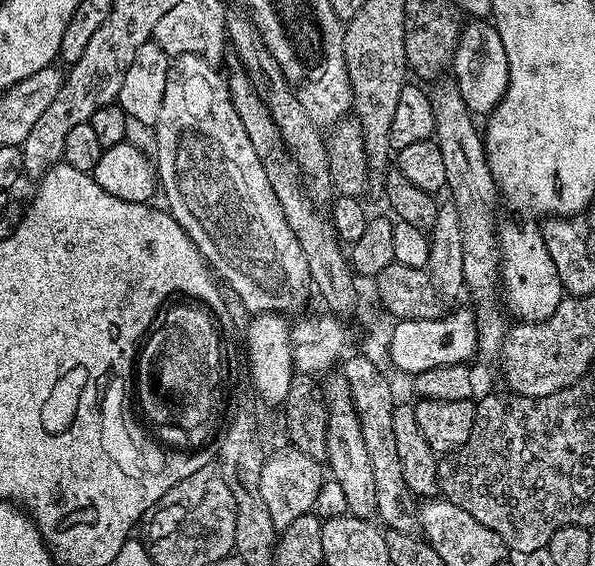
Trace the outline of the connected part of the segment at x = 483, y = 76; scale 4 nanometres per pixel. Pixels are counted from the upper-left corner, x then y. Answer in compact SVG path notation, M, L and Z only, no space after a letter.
M474 19L463 26L458 44L454 50L454 62L452 64L452 80L458 87L460 95L464 99L464 105L474 117L486 117L496 109L496 105L506 95L510 84L510 66L508 65L508 53L504 53L504 41L500 41L500 33L495 29L493 22L486 19Z

